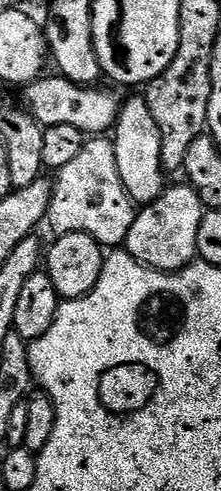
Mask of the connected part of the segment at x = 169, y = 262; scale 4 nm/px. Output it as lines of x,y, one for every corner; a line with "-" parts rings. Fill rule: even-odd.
189,183
181,184
171,184
152,204
143,205
135,212
132,231
128,231
124,242
125,252
131,253
141,265
146,265
150,269
159,269
162,273
176,273
198,257
196,235
200,235
204,206
200,195
196,195
196,191

